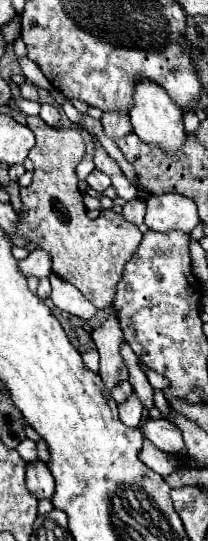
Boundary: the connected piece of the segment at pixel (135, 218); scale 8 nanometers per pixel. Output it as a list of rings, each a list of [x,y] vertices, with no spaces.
[[[134,198],[132,202],[126,202],[126,206],[122,210],[124,218],[132,224],[138,224],[138,226],[144,222],[144,212],[146,212],[146,202],[140,200],[140,198]]]

